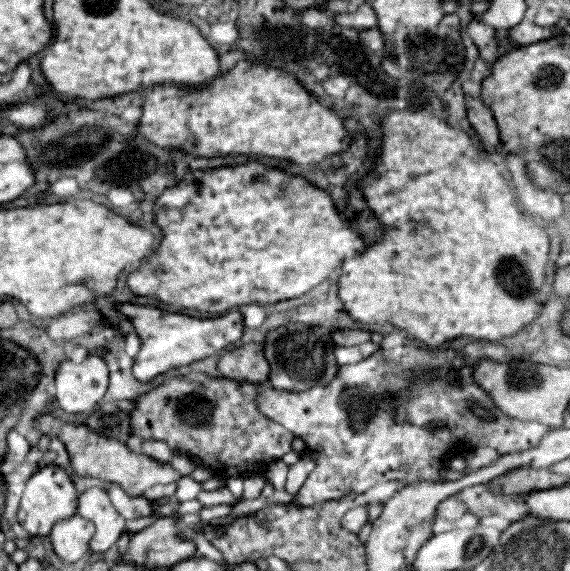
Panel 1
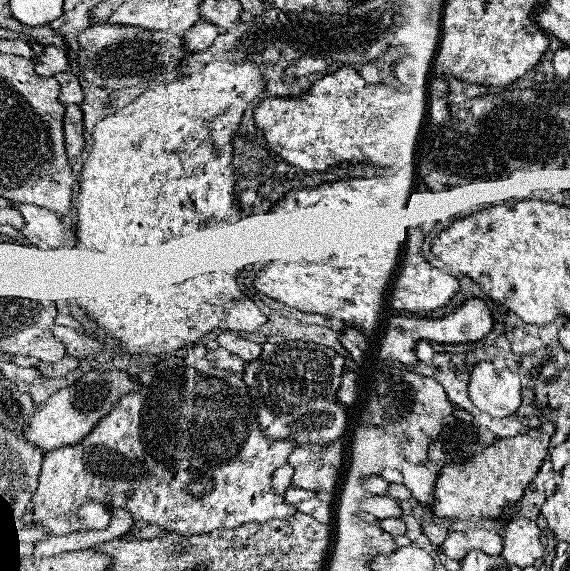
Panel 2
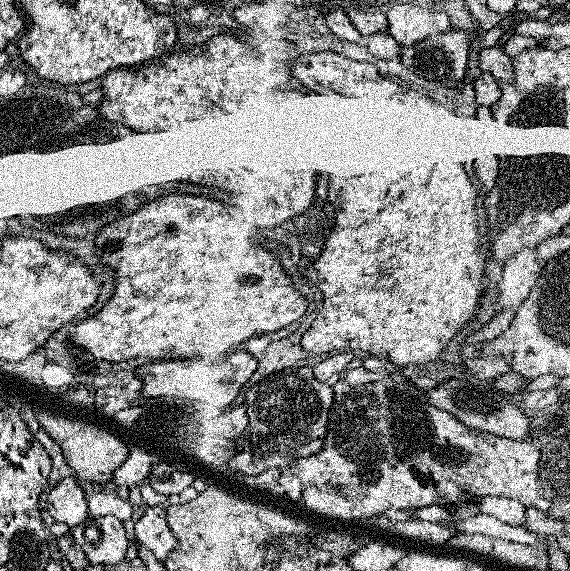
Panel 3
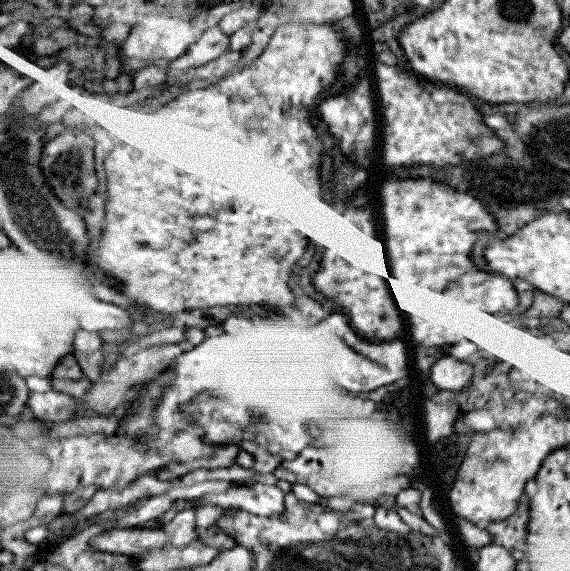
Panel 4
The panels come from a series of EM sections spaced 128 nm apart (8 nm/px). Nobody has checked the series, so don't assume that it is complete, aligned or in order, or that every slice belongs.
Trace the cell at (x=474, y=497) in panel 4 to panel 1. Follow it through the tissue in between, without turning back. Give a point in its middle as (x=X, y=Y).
(x=91, y=455)

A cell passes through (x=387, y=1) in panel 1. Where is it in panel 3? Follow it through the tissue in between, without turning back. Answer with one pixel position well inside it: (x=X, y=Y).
(x=409, y=23)

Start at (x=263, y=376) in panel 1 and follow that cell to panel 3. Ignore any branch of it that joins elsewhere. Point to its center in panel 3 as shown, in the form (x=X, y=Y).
(x=230, y=424)

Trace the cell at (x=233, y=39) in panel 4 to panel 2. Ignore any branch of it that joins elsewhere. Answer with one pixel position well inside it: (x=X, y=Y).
(x=251, y=3)

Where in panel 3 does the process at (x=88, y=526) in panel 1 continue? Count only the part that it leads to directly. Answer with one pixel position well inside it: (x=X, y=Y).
(x=104, y=540)

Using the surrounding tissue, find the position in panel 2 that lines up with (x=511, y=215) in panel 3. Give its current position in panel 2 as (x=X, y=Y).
(x=56, y=192)

